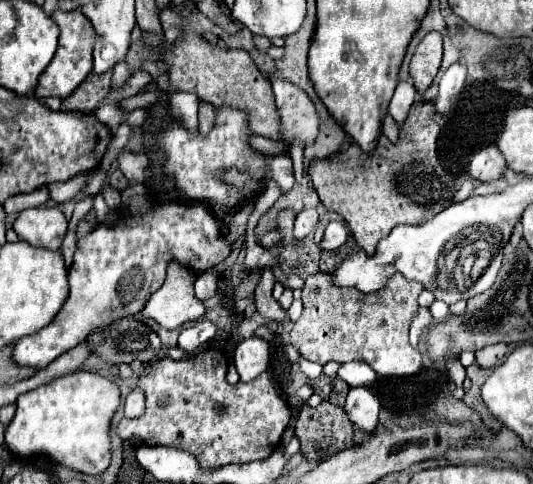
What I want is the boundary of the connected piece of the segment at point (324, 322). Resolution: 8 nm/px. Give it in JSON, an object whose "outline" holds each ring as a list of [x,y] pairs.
{"outline":[[[329,272],[307,276],[303,286],[303,314],[293,324],[291,344],[311,362],[327,364],[331,360],[365,362],[383,378],[413,376],[423,368],[423,354],[409,344],[409,326],[419,310],[417,296],[423,284],[393,274],[381,292],[365,296],[357,288],[337,288]]]}

